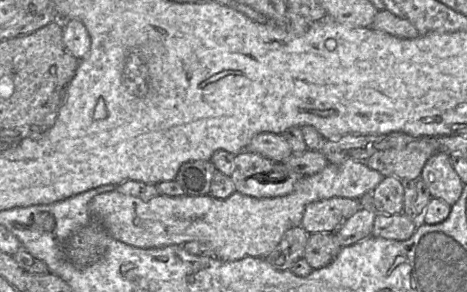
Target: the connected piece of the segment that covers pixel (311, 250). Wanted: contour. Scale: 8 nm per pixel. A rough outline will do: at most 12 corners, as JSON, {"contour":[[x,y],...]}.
{"contour":[[335,232],[311,234],[303,258],[328,266],[342,247]]}

